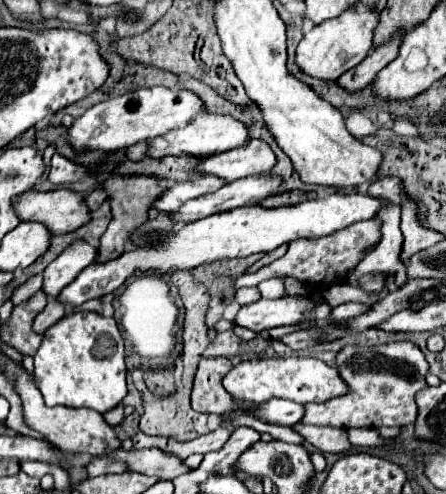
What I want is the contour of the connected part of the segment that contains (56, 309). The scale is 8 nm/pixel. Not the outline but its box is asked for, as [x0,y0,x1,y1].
[31,298,67,334]

